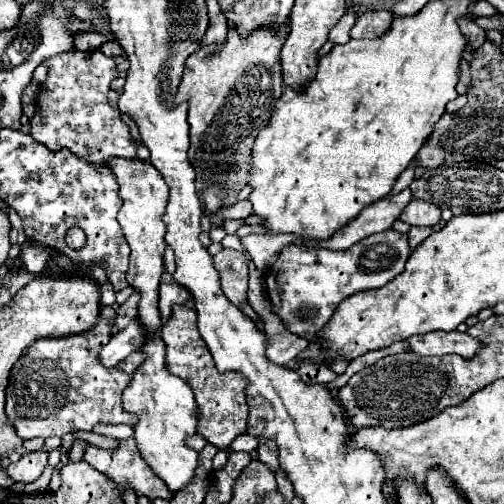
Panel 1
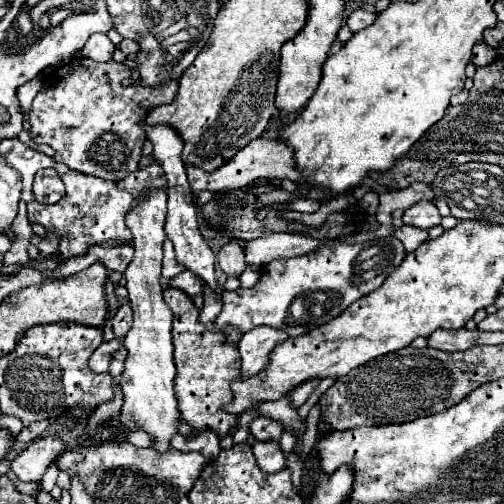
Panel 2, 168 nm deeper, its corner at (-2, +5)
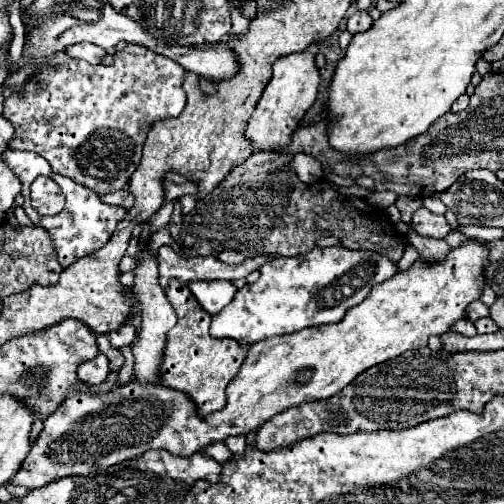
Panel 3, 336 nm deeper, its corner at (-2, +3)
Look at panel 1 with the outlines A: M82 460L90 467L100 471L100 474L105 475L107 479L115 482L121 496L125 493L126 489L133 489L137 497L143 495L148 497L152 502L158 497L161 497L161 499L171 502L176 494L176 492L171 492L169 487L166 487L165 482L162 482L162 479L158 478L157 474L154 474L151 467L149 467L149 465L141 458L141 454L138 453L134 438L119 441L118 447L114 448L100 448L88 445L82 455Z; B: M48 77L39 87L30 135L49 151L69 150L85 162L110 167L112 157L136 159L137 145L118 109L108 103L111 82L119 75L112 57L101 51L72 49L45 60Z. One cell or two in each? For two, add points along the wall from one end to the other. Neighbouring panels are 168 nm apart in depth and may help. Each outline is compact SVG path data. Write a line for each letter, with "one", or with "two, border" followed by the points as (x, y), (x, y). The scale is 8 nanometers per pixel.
A: one
B: one

